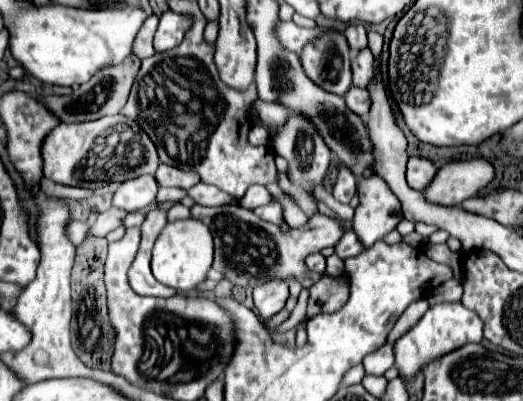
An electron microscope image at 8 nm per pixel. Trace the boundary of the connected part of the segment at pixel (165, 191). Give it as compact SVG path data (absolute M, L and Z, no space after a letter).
M159 188L157 194L157 202L179 202L187 196L187 192L183 188Z

